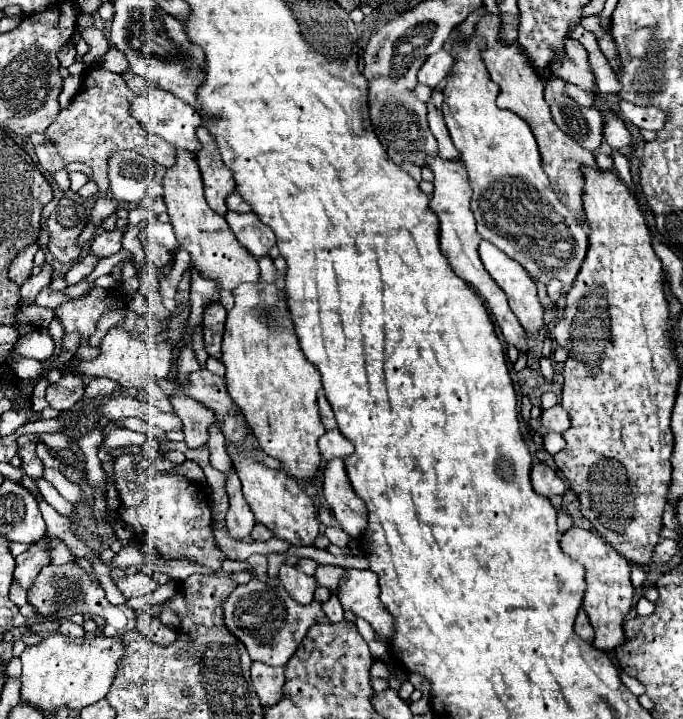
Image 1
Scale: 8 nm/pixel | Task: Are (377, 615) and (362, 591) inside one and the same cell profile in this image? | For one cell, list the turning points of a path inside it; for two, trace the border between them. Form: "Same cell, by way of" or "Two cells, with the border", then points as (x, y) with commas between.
Same cell, by way of (371, 603)

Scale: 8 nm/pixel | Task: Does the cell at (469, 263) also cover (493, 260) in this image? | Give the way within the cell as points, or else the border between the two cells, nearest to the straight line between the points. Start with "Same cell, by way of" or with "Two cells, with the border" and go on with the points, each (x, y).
Two cells, with the border (482, 240), (478, 252), (484, 268), (492, 277), (492, 280), (505, 292), (511, 311), (517, 316), (526, 333)

